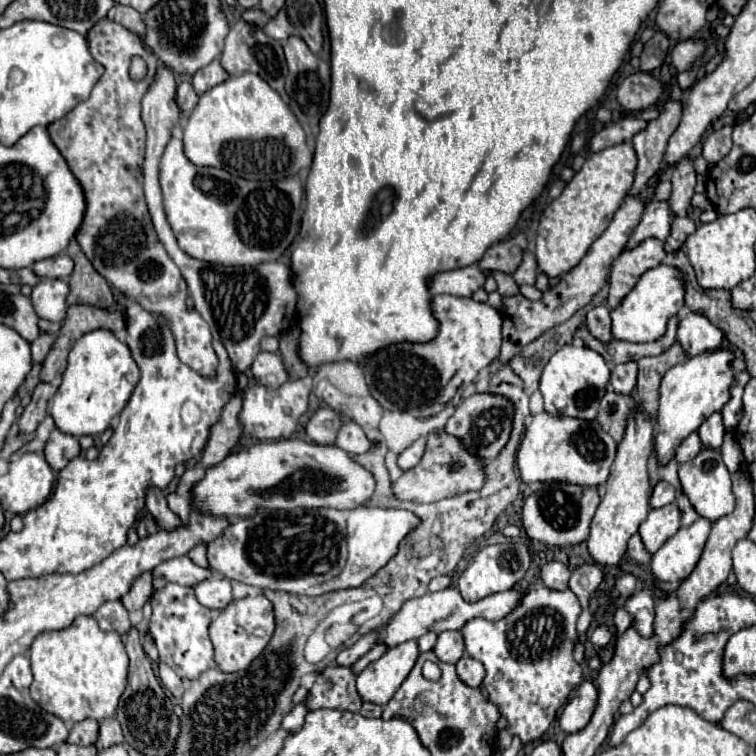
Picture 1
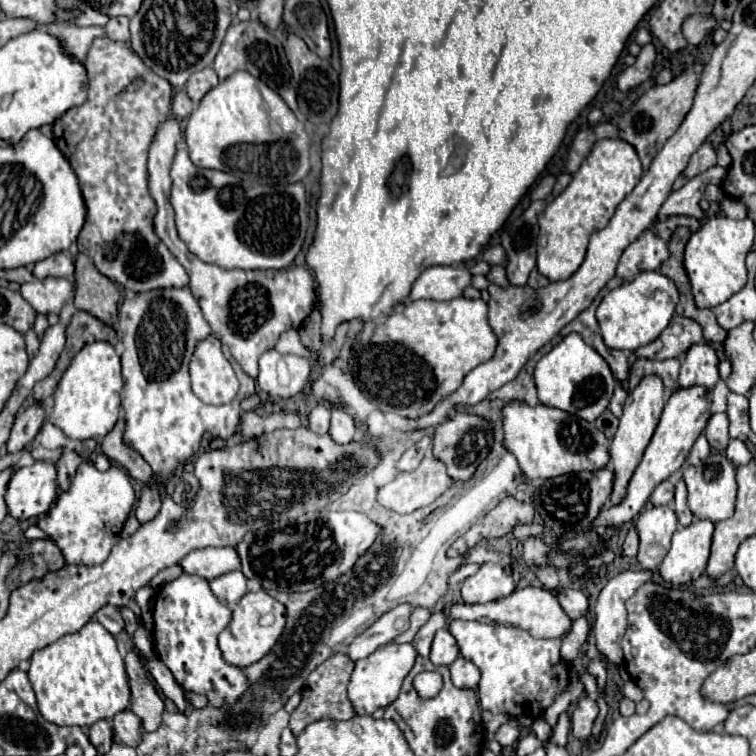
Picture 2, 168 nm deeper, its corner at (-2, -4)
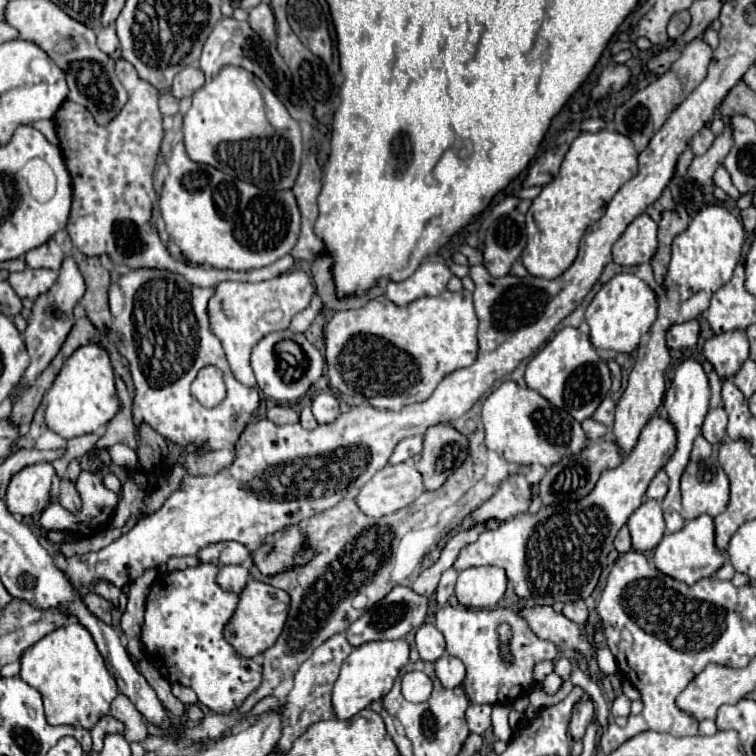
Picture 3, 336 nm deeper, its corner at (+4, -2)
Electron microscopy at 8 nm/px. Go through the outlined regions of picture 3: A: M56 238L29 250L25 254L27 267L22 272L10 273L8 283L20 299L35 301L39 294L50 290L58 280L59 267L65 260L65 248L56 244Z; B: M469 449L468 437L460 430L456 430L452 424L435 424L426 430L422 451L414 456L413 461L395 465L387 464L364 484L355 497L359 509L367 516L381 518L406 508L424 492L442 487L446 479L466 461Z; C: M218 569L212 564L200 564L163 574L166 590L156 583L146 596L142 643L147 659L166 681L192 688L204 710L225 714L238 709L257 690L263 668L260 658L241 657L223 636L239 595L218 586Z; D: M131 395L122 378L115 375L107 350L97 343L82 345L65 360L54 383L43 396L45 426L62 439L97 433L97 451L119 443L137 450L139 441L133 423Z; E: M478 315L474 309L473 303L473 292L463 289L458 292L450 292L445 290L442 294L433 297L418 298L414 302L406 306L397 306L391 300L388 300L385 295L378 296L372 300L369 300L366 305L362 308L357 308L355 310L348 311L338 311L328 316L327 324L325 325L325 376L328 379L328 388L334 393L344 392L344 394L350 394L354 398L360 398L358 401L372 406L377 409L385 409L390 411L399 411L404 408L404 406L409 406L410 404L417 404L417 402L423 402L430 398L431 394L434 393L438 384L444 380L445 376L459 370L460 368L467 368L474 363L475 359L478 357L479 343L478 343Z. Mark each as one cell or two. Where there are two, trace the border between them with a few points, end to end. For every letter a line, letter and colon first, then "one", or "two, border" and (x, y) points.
A: two, border (27, 267), (53, 269), (57, 273)
B: two, border (413, 461), (414, 467), (421, 475), (422, 484), (426, 490)
C: one
D: two, border (115, 375), (114, 386), (118, 399), (117, 412), (99, 434)
E: one

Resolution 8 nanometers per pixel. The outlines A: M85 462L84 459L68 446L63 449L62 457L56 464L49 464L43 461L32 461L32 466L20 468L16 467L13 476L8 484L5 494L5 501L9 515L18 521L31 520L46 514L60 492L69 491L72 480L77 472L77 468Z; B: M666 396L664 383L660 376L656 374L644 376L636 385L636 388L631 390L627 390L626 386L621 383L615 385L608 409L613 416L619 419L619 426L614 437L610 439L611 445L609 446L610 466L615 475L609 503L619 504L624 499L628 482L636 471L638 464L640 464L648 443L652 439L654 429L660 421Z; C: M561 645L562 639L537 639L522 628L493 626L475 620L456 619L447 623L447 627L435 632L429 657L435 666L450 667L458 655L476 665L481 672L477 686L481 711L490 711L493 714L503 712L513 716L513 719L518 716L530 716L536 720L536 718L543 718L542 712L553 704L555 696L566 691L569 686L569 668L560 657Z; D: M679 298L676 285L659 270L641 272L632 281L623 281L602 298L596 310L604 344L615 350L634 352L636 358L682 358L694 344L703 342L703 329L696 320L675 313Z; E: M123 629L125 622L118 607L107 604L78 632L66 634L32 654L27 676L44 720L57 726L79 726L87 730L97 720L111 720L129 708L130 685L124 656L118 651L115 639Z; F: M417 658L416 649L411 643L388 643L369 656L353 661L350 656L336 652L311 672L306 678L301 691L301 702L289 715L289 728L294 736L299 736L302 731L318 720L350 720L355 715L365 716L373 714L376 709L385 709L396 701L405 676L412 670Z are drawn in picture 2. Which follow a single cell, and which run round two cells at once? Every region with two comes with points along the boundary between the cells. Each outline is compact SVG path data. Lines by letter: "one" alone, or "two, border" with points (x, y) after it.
A: two, border (55, 464), (56, 483), (60, 491)
B: two, border (628, 390), (628, 394), (622, 404), (622, 412), (619, 419)
C: two, border (447, 627), (446, 629), (457, 643), (460, 654)
D: two, border (675, 313), (654, 339), (633, 351)
E: two, border (94, 620), (101, 623), (115, 636)
F: two, border (355, 661), (346, 686), (346, 694), (356, 714)

